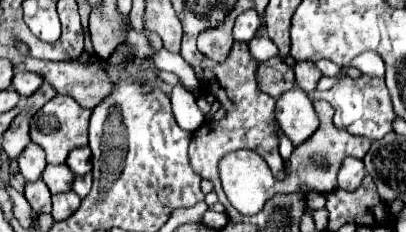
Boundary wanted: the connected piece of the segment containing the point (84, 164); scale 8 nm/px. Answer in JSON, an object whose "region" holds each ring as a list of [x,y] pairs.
{"region":[[[84,146],[84,148],[76,148],[76,150],[72,150],[72,154],[68,156],[68,162],[66,162],[66,164],[68,164],[68,166],[74,170],[74,174],[78,174],[78,176],[88,174],[88,172],[92,170],[90,148]]]}

